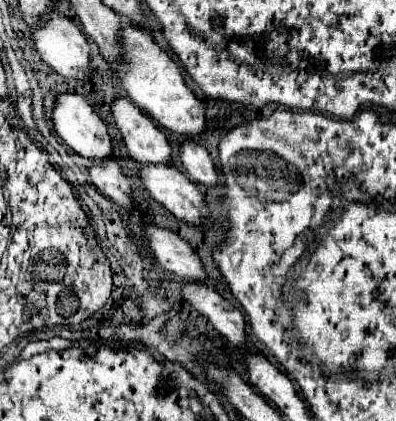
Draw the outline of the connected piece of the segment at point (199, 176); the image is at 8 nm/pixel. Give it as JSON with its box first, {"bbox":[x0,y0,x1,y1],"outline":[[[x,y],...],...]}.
{"bbox":[180,141,220,187],"outline":[[[192,141],[184,143],[182,149],[180,149],[180,157],[182,157],[184,169],[186,169],[186,173],[192,181],[202,183],[206,187],[220,185],[214,161],[202,145],[194,145]]]}

